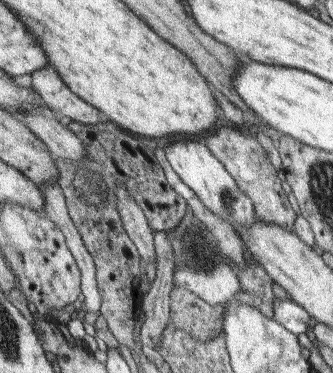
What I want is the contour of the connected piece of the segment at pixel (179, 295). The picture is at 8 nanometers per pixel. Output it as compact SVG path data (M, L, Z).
M174 274L174 286L170 292L170 323L173 328L188 332L190 337L194 341L209 342L217 337L222 337L224 334L223 330L223 314L226 311L226 305L218 305L217 307L211 306L209 303L202 301L197 295L194 295L191 291L188 291L185 287L178 287L175 285L175 274Z

